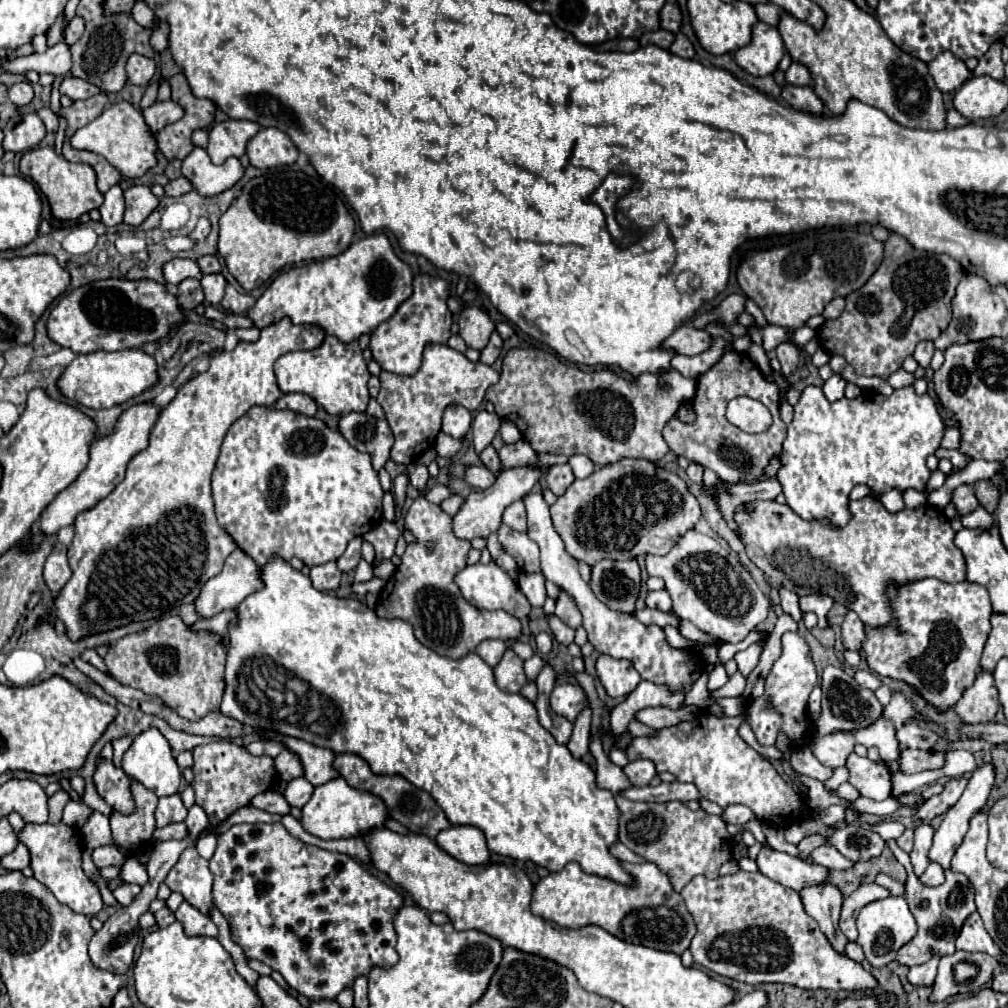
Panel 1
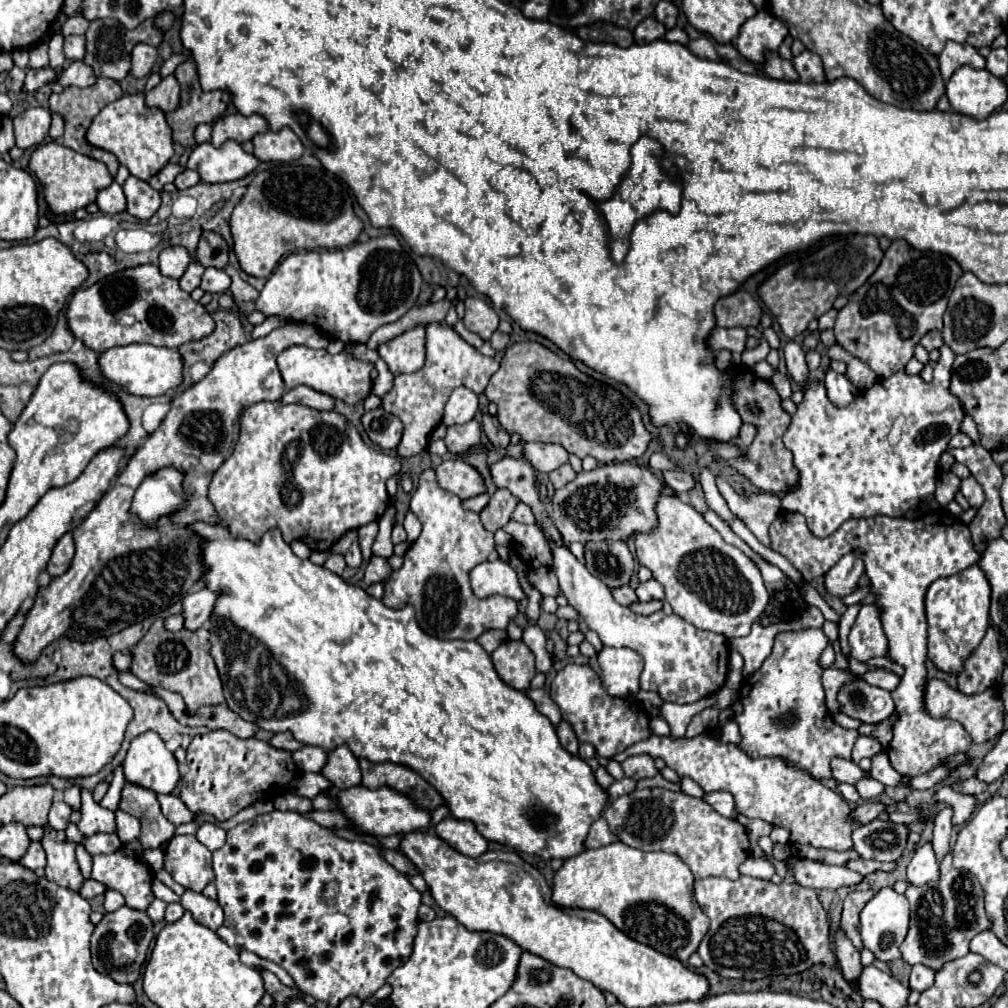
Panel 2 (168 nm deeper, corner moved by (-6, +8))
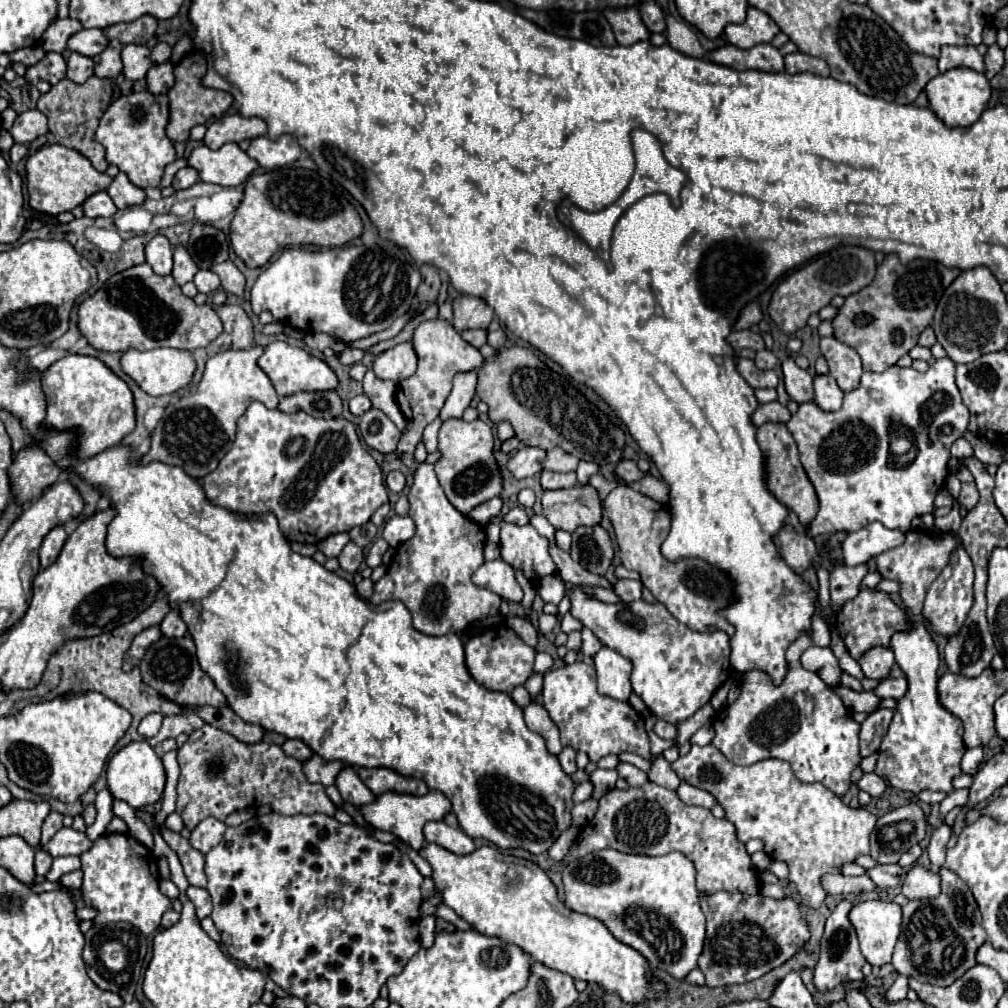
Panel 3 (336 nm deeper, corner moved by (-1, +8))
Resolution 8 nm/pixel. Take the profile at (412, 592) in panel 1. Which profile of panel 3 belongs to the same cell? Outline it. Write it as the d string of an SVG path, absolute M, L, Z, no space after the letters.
M422 462L416 472L414 472L414 484L408 492L408 500L410 500L410 516L416 522L416 534L414 538L410 538L406 544L400 544L392 556L392 562L388 566L388 572L382 580L378 580L374 584L374 594L370 598L372 604L380 604L386 600L400 600L404 602L404 606L410 610L412 620L414 620L414 628L422 634L428 636L442 636L448 632L462 632L468 630L470 624L474 624L476 620L482 620L490 614L498 614L498 606L500 606L500 596L478 588L472 584L470 576L474 574L474 570L478 566L482 566L484 562L484 542L486 542L486 534L484 530L474 524L470 518L462 516L446 498L434 466L428 462Z

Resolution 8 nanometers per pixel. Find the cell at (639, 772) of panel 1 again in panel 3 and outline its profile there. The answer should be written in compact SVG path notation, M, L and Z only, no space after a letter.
M618 764L616 770L618 770L618 774L620 774L632 788L638 788L638 786L642 786L642 784L648 780L646 772L638 770L638 768L632 766L632 764Z

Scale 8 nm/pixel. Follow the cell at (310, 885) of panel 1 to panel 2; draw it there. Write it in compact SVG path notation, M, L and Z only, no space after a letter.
M273 810L271 814L257 816L253 820L247 820L243 824L237 824L227 832L227 842L223 848L213 852L213 872L215 872L215 886L219 896L219 906L225 912L225 926L229 926L237 936L237 946L267 958L279 966L283 966L291 978L295 980L297 988L305 994L311 994L315 1000L321 1000L329 1006L337 1006L347 996L359 996L365 1000L375 990L379 990L385 984L385 978L399 968L399 964L407 962L413 948L415 938L415 920L417 920L417 908L421 904L421 894L413 884L407 880L405 874L397 872L391 864L383 860L379 850L367 842L351 842L335 836L331 830L315 824L313 820L301 816L299 812L281 812Z

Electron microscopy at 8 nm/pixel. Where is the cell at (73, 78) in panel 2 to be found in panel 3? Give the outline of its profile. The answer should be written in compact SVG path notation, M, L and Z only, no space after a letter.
M72 52L72 56L68 58L66 78L76 84L84 84L92 74L94 74L94 60L90 56L82 56L78 52Z

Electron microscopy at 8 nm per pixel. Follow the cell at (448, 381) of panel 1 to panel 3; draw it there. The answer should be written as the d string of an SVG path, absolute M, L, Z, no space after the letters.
M442 318L420 322L418 328L414 330L412 346L418 356L418 370L414 376L410 376L408 380L398 384L398 394L396 394L398 406L406 418L406 424L408 424L408 432L400 438L398 452L414 452L416 450L416 446L422 440L424 426L438 418L438 412L444 406L446 396L452 390L454 374L480 368L484 362L480 350L466 344L466 340L462 340L462 336L454 330L454 326Z

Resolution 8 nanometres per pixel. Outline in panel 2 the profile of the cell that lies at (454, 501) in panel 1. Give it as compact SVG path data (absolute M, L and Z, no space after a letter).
M483 492L483 494L479 494L479 496L473 496L473 498L467 498L467 500L463 500L463 506L465 506L467 510L481 512L481 510L485 508L487 500L489 500L489 494L487 494L487 492Z

